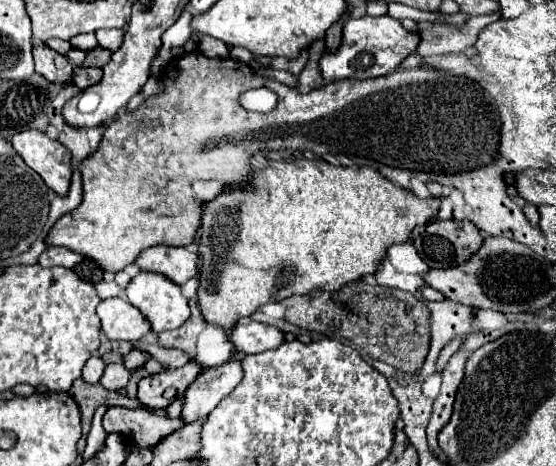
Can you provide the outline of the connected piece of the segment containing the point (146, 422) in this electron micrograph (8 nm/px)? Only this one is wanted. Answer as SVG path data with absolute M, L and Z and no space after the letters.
M109 407L103 417L103 429L107 433L121 433L133 441L137 447L153 447L159 439L175 433L185 423L183 419L167 417L147 417L147 409L127 409Z

